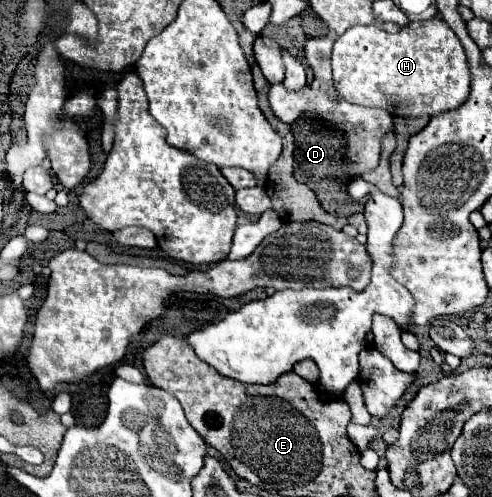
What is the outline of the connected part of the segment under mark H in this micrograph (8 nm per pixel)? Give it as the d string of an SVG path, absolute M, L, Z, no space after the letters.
M433 16L423 22L409 22L397 34L389 34L377 24L353 26L337 38L331 60L335 88L347 102L383 108L393 116L437 116L459 108L471 94L471 68L465 50L453 30L439 16Z

